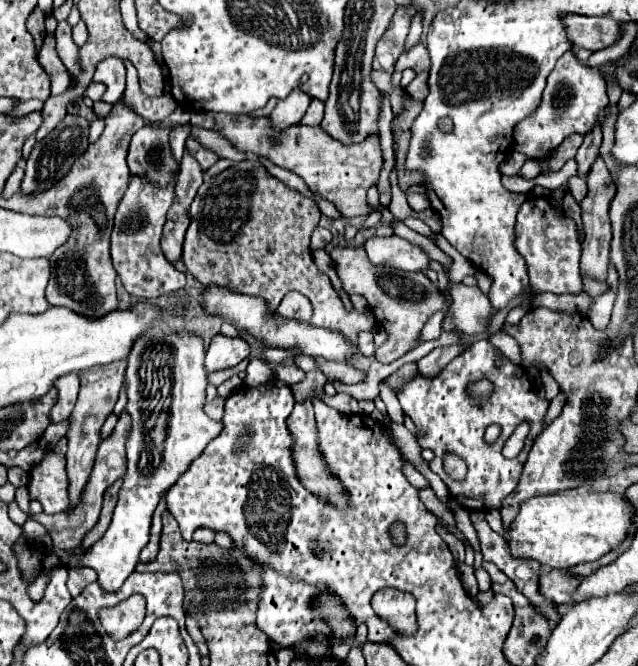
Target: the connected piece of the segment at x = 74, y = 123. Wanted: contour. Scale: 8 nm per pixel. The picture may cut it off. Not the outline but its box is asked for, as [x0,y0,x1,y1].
[20,114,90,196]

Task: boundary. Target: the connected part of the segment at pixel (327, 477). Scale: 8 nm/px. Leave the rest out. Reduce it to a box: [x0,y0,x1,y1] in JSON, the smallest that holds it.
[288,400,350,510]

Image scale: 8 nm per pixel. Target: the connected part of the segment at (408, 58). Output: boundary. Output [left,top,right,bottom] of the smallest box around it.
[396,42,430,72]

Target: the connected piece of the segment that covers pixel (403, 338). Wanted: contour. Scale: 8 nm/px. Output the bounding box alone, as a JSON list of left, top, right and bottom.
[330,248,452,362]

